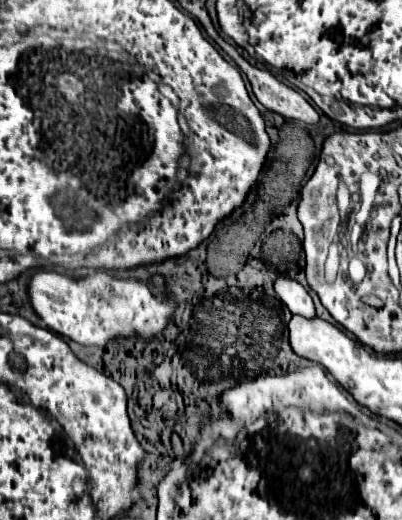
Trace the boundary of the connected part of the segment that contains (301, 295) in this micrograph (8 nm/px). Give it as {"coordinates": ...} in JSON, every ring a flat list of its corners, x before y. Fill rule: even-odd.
{"coordinates":[[279,276,275,282,275,292,283,300,283,304,291,310,291,314,299,314,305,318,315,318,315,306,309,292,293,278]]}

